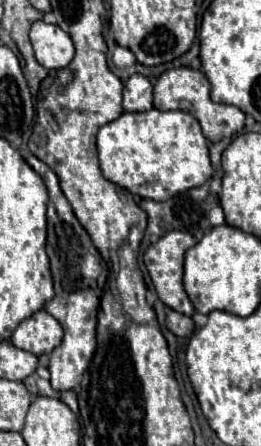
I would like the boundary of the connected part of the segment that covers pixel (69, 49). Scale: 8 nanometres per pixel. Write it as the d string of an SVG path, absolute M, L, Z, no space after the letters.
M37 21L31 27L31 45L35 51L35 59L39 65L51 71L65 69L73 59L73 41L71 37L57 25Z

